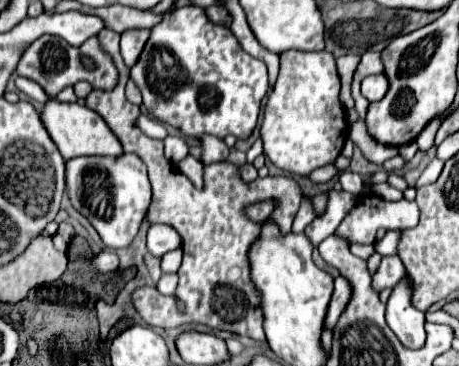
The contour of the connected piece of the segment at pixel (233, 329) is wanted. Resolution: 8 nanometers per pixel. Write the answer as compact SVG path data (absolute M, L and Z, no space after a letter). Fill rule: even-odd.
M103 29L99 33L101 47L113 57L119 69L119 85L113 91L91 91L87 97L87 107L97 111L109 129L117 135L127 153L135 153L149 169L149 181L153 187L153 201L149 207L151 223L173 225L183 237L183 263L179 267L179 287L177 297L185 303L185 313L179 313L175 307L175 297L165 297L157 293L155 287L139 287L131 293L131 301L141 319L151 327L173 329L189 323L207 325L211 329L221 329L237 335L247 335L257 343L265 341L263 331L263 309L261 293L251 281L249 251L261 235L265 221L253 221L245 209L261 201L277 201L269 221L273 221L281 233L291 233L293 217L301 203L301 187L293 177L257 177L247 183L241 179L239 169L229 161L205 165L205 187L195 189L193 183L181 173L173 171L173 165L163 155L163 141L147 137L139 127L137 119L141 107L133 105L125 97L125 83L129 81L129 67L125 65L119 51L119 33Z

